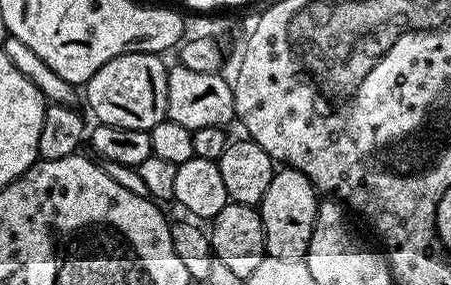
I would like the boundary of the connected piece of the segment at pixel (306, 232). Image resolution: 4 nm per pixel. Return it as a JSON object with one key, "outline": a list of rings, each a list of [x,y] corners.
{"outline":[[[295,167],[275,170],[260,204],[267,255],[305,260],[308,241],[312,241],[319,202],[319,192],[307,175],[300,173]]]}

